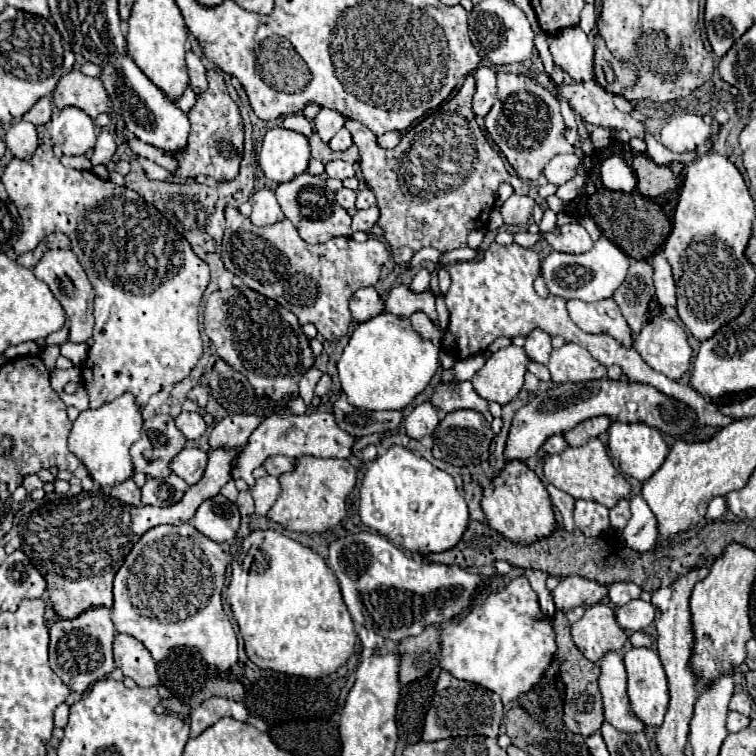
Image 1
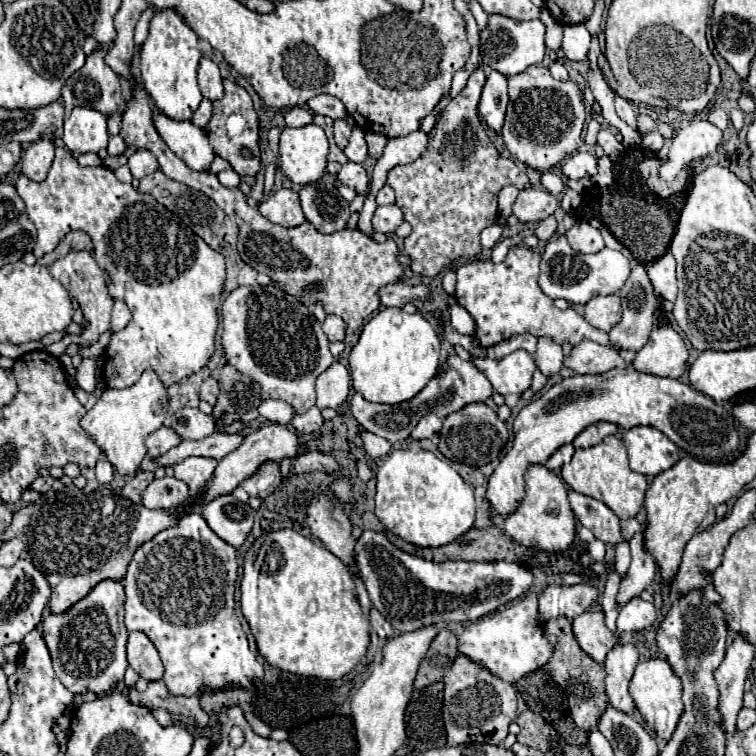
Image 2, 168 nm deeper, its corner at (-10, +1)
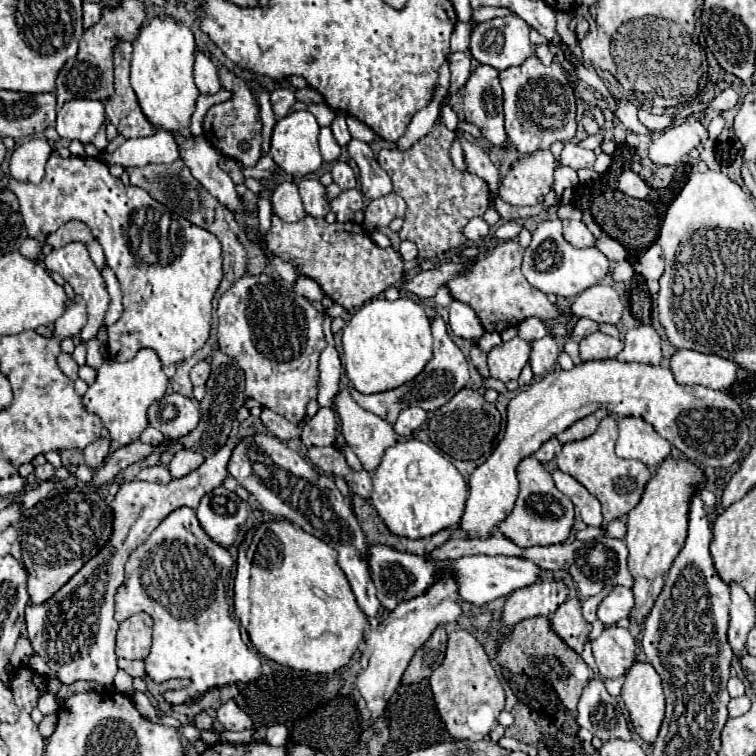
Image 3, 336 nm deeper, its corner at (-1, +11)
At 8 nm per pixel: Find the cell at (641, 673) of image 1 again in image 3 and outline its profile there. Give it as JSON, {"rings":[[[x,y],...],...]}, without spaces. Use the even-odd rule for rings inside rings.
{"rings":[[[633,662],[627,670],[621,698],[629,710],[637,734],[653,744],[665,716],[665,694],[661,678],[651,662]]]}

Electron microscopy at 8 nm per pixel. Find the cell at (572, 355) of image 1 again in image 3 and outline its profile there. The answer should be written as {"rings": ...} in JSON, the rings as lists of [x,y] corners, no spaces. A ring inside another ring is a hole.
{"rings":[[[593,332],[591,336],[585,336],[579,342],[579,356],[581,362],[587,360],[605,360],[615,358],[623,350],[623,342],[617,338],[611,338],[603,332]]]}

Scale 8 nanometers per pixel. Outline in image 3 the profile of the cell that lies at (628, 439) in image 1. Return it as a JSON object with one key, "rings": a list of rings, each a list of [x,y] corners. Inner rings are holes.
{"rings":[[[625,416],[619,420],[619,438],[615,444],[615,454],[619,458],[639,460],[649,470],[655,470],[671,454],[671,444],[661,438],[655,428],[643,418]]]}

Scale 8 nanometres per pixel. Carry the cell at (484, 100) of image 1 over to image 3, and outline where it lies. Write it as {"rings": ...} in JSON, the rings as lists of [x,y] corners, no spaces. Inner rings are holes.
{"rings":[[[477,66],[465,84],[465,118],[481,128],[483,136],[495,146],[507,144],[503,130],[503,94],[497,78],[497,70],[491,66]]]}

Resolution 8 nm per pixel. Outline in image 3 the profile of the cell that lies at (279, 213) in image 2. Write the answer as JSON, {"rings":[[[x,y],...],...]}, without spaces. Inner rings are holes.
{"rings":[[[293,182],[279,184],[271,194],[273,214],[279,216],[283,222],[299,222],[305,216],[297,186]]]}

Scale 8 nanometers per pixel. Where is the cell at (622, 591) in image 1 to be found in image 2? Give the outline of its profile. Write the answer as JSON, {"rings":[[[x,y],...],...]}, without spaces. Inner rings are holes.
{"rings":[[[568,490],[568,500],[584,528],[592,530],[594,536],[604,544],[616,546],[616,568],[618,574],[624,576],[630,566],[630,548],[620,534],[620,518],[604,502],[584,496],[576,490]]]}

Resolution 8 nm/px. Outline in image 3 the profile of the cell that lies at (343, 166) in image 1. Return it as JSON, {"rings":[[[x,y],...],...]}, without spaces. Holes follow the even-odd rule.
{"rings":[[[337,160],[331,168],[331,174],[333,174],[333,182],[341,188],[341,190],[351,190],[357,186],[357,178],[355,178],[355,172],[353,168],[349,166],[349,162],[343,162],[343,160]]]}

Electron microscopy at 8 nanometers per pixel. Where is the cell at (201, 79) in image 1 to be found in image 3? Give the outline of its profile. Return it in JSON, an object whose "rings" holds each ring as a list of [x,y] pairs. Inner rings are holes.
{"rings":[[[201,52],[195,54],[193,74],[195,74],[195,84],[197,84],[199,92],[203,92],[203,94],[215,94],[215,92],[221,90],[219,76],[217,76],[217,66],[211,62],[211,58],[207,58]]]}

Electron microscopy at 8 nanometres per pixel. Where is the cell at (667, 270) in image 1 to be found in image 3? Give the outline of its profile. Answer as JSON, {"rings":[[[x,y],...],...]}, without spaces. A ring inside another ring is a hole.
{"rings":[[[651,244],[651,248],[635,264],[635,272],[641,274],[645,280],[659,280],[663,268],[665,268],[665,260],[659,244]]]}

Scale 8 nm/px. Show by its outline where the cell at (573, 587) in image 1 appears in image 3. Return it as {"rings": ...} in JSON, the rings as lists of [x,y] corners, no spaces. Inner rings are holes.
{"rings":[[[545,578],[531,586],[515,590],[503,608],[501,622],[507,626],[515,626],[525,618],[533,616],[551,616],[559,604],[563,604],[569,596],[569,586],[565,582]]]}

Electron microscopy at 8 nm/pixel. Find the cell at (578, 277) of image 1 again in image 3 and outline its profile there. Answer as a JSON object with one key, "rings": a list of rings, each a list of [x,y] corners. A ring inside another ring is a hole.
{"rings":[[[561,220],[541,222],[533,232],[533,240],[523,256],[523,276],[527,278],[527,282],[545,294],[555,294],[563,298],[577,296],[589,286],[603,282],[605,276],[609,274],[611,274],[609,258],[597,246],[589,248],[571,246],[561,234]]]}

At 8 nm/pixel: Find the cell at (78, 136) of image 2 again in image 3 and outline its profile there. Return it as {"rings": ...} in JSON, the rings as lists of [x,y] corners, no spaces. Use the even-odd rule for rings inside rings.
{"rings":[[[69,100],[57,112],[57,134],[65,140],[93,142],[97,130],[105,122],[105,110],[99,100]]]}

